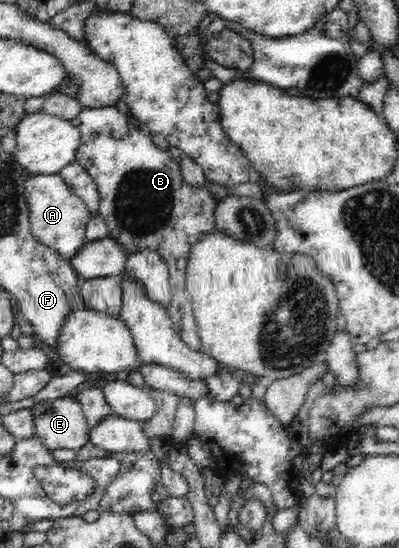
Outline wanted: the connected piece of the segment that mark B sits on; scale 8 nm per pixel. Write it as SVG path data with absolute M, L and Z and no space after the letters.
M115 106L83 109L74 120L69 122L81 133L81 143L75 160L86 169L97 184L100 193L98 212L108 224L108 237L122 245L128 254L134 254L144 249L159 252L169 271L171 300L167 313L171 324L186 345L200 351L201 343L197 325L185 285L187 256L190 254L190 249L204 234L216 229L214 213L218 201L214 199L206 187L197 187L186 183L181 174L180 161L172 158L165 144L154 140L145 129L130 124L128 118Z

